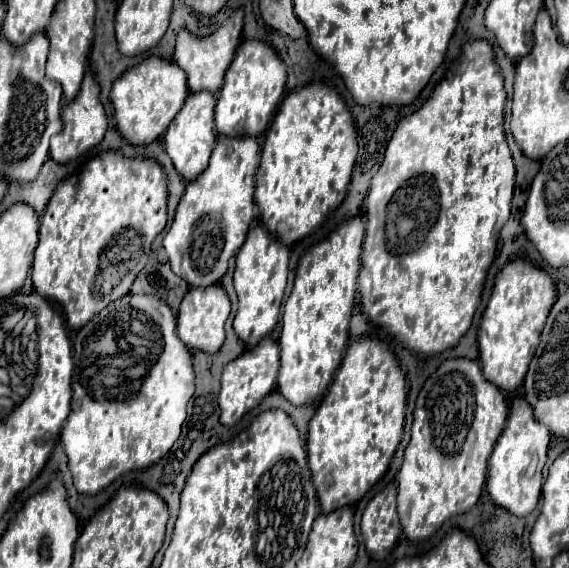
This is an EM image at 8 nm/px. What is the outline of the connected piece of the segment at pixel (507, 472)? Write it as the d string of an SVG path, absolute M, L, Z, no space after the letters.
M516 397L510 405L510 415L504 425L504 431L498 437L494 451L490 455L488 481L486 481L486 489L492 501L508 509L516 517L530 515L538 505L540 487L542 487L542 467L546 463L550 437L552 435L548 427L534 419L534 409L526 403L526 399Z

